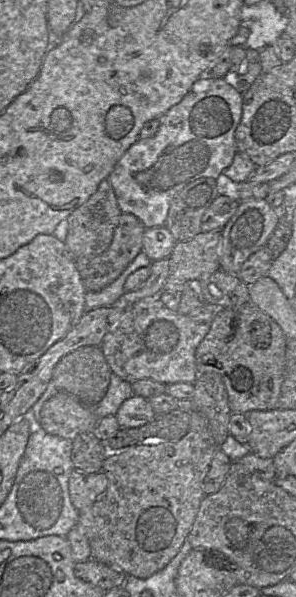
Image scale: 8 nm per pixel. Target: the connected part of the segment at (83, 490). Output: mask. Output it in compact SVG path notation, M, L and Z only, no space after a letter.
M74 469L68 480L69 497L78 511L92 506L106 488L107 477L103 471L85 473Z

